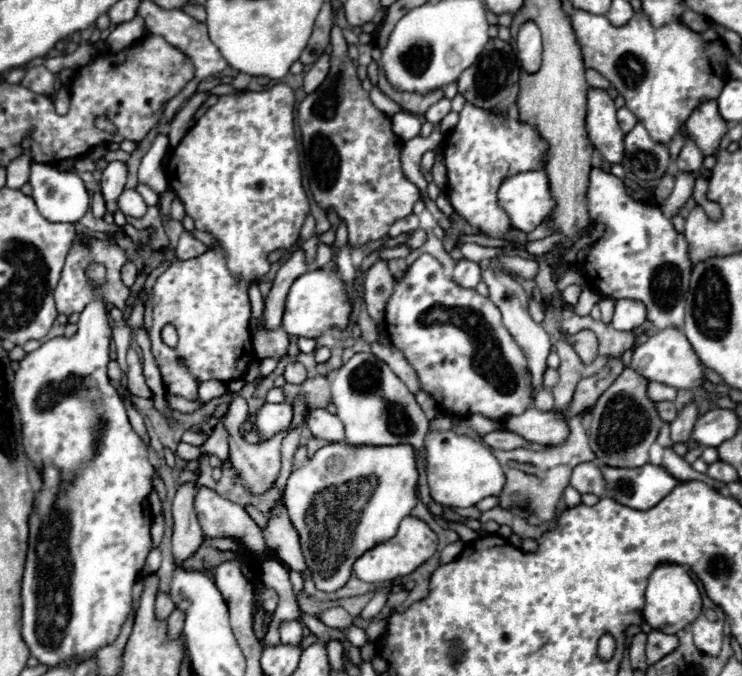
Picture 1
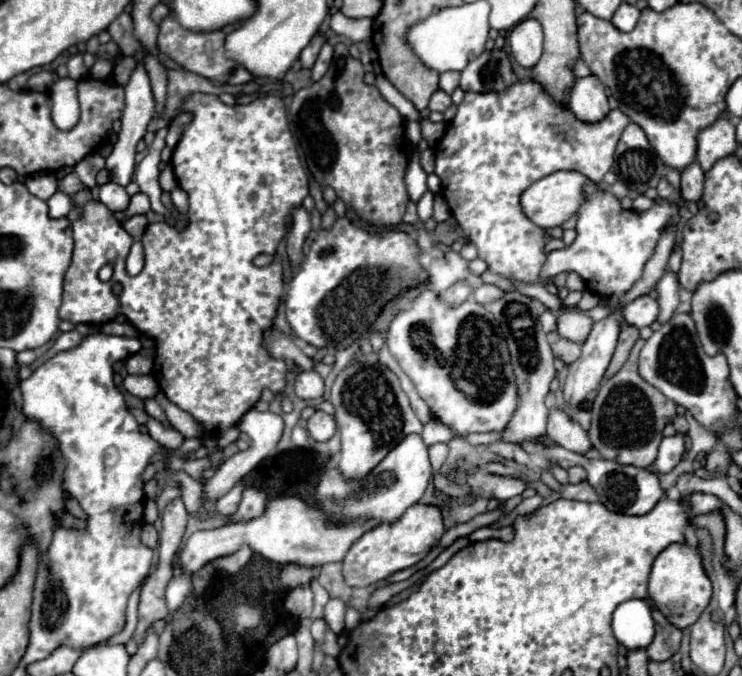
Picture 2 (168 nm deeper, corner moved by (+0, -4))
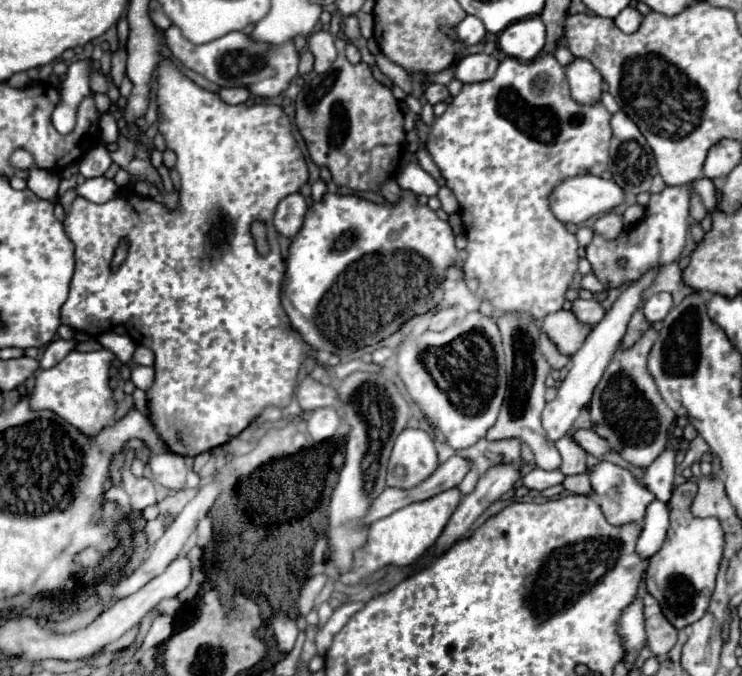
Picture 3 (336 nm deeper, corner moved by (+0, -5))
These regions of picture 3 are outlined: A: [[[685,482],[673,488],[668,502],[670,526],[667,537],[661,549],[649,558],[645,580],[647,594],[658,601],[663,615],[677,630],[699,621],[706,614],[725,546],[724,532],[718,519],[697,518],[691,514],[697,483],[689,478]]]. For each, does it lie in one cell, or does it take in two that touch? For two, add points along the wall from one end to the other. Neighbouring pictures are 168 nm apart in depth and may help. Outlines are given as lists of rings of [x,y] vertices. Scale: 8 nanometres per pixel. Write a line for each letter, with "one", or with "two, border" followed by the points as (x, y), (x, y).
A: one

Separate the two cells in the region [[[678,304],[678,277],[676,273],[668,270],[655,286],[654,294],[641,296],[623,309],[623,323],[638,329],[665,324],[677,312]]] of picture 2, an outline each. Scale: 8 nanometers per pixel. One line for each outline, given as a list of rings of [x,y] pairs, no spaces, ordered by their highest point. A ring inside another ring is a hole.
[[[669,270],[663,274],[663,278],[655,286],[654,294],[656,294],[660,309],[656,324],[665,324],[677,312],[676,307],[679,304],[679,281],[677,274]]]
[[[649,294],[637,298],[631,304],[626,306],[621,315],[623,315],[623,323],[629,324],[638,329],[645,326],[654,326],[660,313],[659,304],[656,294]]]

